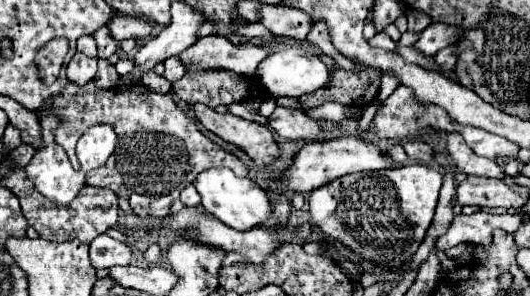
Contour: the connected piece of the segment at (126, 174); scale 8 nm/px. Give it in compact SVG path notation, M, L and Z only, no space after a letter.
M91 79L85 85L69 83L65 91L53 99L53 103L59 107L53 113L59 113L63 121L55 131L55 141L67 151L75 169L81 169L75 155L75 143L85 133L85 129L93 123L109 123L115 127L119 151L115 151L103 167L87 171L85 181L93 187L113 189L117 197L129 199L131 209L139 217L167 217L169 205L179 197L181 189L195 181L197 173L203 169L227 167L237 177L249 175L249 169L243 165L243 161L205 137L195 127L195 119L187 117L175 105L169 93L155 93L141 83L129 87L99 89L95 79Z

